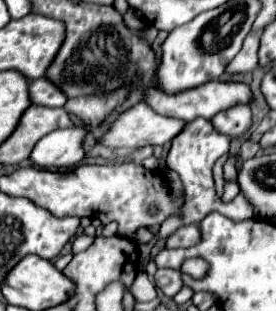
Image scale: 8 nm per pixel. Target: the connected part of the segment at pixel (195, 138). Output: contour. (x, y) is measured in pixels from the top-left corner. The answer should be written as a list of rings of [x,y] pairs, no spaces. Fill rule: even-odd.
[[[197,117],[197,119],[189,121],[189,123],[185,123],[185,127],[179,133],[179,137],[175,137],[175,141],[171,141],[171,149],[169,149],[169,157],[167,157],[167,167],[179,175],[179,179],[181,179],[181,183],[185,187],[185,193],[187,193],[185,205],[183,205],[183,213],[181,213],[181,223],[175,221],[175,219],[167,219],[160,226],[158,233],[154,235],[150,243],[138,246],[140,261],[143,261],[150,255],[153,246],[158,240],[168,237],[169,233],[173,233],[179,225],[183,225],[183,223],[199,223],[211,211],[217,211],[235,222],[247,220],[247,217],[253,217],[253,207],[245,200],[246,198],[242,192],[232,201],[225,203],[221,201],[221,197],[215,191],[215,181],[213,181],[211,169],[213,169],[213,163],[223,153],[229,151],[229,143],[231,143],[231,137],[219,133],[213,127],[213,123],[209,119],[203,119],[203,117]]]

